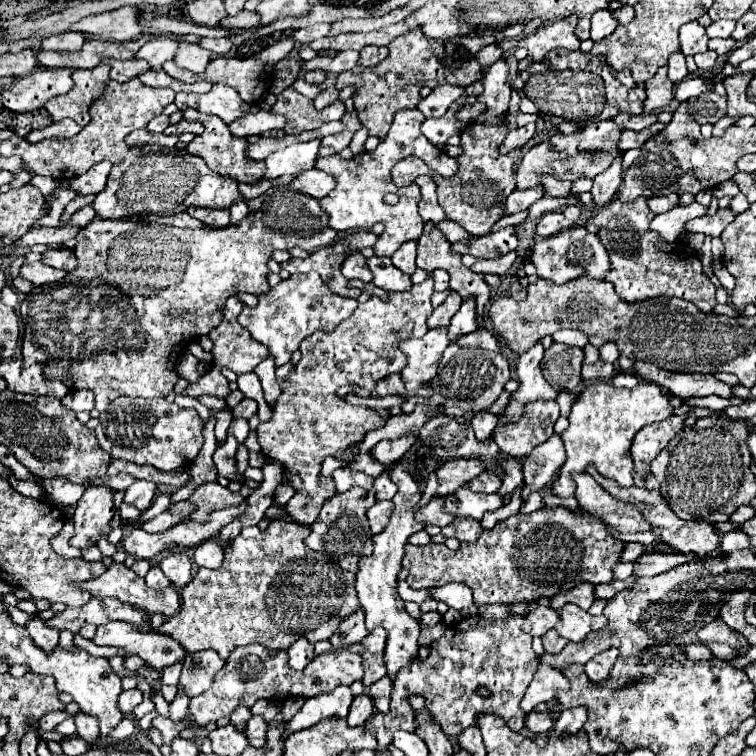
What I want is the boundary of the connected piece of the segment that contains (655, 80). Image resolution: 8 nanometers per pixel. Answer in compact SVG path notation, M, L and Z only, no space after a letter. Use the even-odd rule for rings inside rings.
M666 67L658 69L658 73L644 83L644 87L646 87L644 113L652 113L654 109L666 107L674 99L674 83L666 77Z

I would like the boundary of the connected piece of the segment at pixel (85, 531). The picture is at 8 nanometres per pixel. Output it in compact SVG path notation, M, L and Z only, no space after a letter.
M88 485L82 499L76 503L76 513L72 517L76 529L70 545L86 549L94 545L100 535L110 533L110 519L114 517L114 491L110 487Z

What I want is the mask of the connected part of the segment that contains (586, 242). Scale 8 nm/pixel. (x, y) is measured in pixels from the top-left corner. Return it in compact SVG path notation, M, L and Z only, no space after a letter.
M570 227L554 237L538 239L534 253L532 253L532 263L536 267L538 277L550 279L558 285L578 279L582 275L588 275L594 279L604 279L612 271L612 263L610 263L610 255L608 255L606 247L602 245L600 237L596 233L590 233L586 227Z

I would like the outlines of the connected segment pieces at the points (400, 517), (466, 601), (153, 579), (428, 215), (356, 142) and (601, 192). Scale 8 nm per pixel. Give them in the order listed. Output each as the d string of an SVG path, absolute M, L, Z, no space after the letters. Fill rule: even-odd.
M394 465L390 469L390 477L398 485L398 493L392 499L394 511L392 511L392 517L390 517L390 523L386 525L386 529L372 537L374 553L370 557L362 557L362 561L360 561L358 575L356 575L356 591L358 591L360 605L366 613L368 631L374 631L374 627L384 627L388 633L384 661L388 667L388 677L392 679L402 667L408 667L414 659L418 659L420 627L418 627L418 621L414 617L410 617L404 609L404 603L396 591L396 575L402 569L400 563L404 557L404 545L406 545L408 537L416 531L422 531L424 527L414 521L414 513L412 513L412 507L418 503L418 497L420 497L418 483L412 479L410 473L406 473L402 469L402 465Z
M448 583L448 585L442 585L442 587L436 587L436 589L430 589L432 591L432 597L436 601L446 601L448 607L452 609L466 609L470 607L474 601L472 601L472 591L468 587L464 587L462 583Z
M152 565L144 579L146 579L146 583L148 583L150 587L154 587L154 589L166 589L168 585L172 585L172 583L166 579L166 575L158 569L158 565Z
M422 175L422 177L416 179L416 183L420 185L421 200L419 202L419 213L423 221L439 223L446 219L444 209L436 201L436 185L434 185L434 181L430 177Z
M365 127L361 128L354 134L354 137L350 143L350 148L352 149L353 155L362 153L365 151L364 144L368 138L368 131Z
M622 157L616 159L604 173L594 177L594 185L590 189L594 203L604 205L604 203L612 201L620 183L622 183Z

